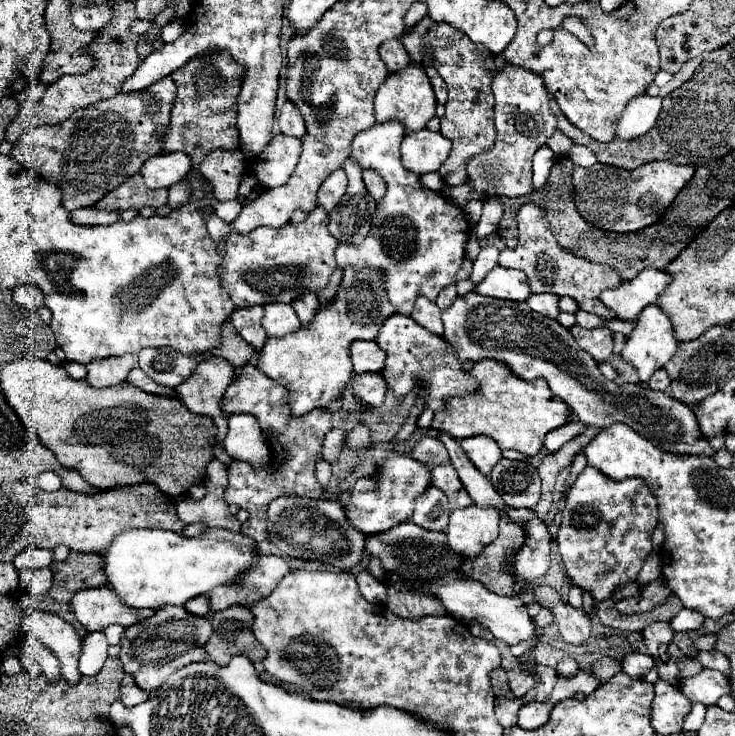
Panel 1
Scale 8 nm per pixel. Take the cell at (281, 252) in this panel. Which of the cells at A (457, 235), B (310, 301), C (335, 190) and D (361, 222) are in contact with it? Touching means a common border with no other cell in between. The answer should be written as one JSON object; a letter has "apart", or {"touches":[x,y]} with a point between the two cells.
{"A":{"touches":[335,255]},"B":{"touches":[301,293]},"C":{"touches":[323,207]},"D":{"touches":[329,230]}}

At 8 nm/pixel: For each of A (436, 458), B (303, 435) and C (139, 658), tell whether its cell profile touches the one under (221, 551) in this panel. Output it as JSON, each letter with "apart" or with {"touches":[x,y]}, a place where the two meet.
{"A":"apart","B":{"touches":[249,537]},"C":{"touches":[170,604]}}

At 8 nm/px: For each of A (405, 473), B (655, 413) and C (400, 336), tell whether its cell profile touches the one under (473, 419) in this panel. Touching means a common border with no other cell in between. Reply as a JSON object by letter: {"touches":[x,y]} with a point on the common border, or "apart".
{"A":"apart","B":{"touches":[527,380]},"C":{"touches":[465,394]}}

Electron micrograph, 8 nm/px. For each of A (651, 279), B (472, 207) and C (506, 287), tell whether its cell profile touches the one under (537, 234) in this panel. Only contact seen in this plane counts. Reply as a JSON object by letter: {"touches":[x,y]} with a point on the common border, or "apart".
{"A":{"touches":[602,301]},"B":"apart","C":{"touches":[522,272]}}

